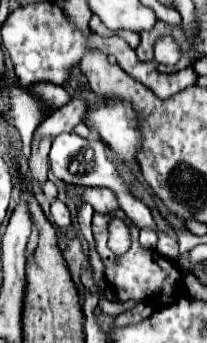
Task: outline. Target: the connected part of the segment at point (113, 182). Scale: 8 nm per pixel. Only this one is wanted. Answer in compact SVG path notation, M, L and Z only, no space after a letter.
M76 133L58 135L58 137L54 139L54 143L52 143L52 149L50 149L50 169L52 169L52 173L54 173L60 181L64 181L64 183L82 185L82 187L106 187L106 189L110 189L110 191L116 195L120 209L122 209L140 229L156 229L148 205L144 205L138 197L134 197L134 193L132 193L130 187L126 185L124 177L120 175L118 167L114 165L114 161L108 159L102 141L98 141L98 139L84 139L84 137L78 137Z

